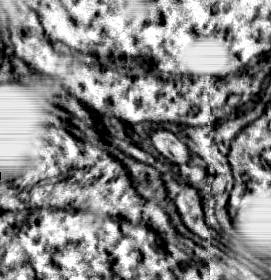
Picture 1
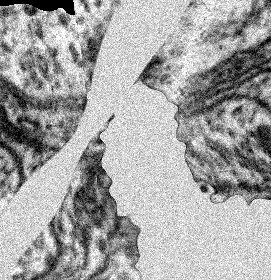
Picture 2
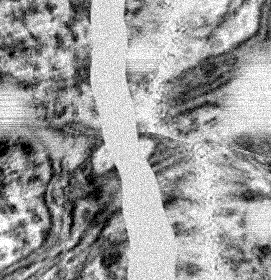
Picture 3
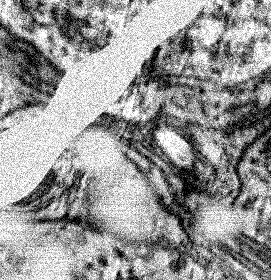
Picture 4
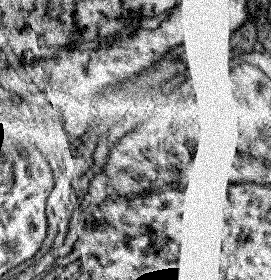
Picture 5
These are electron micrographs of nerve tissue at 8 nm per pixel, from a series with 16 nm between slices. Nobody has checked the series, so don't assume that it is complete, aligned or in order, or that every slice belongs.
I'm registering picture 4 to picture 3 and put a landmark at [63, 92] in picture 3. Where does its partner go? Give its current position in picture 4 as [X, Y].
[177, 88]

